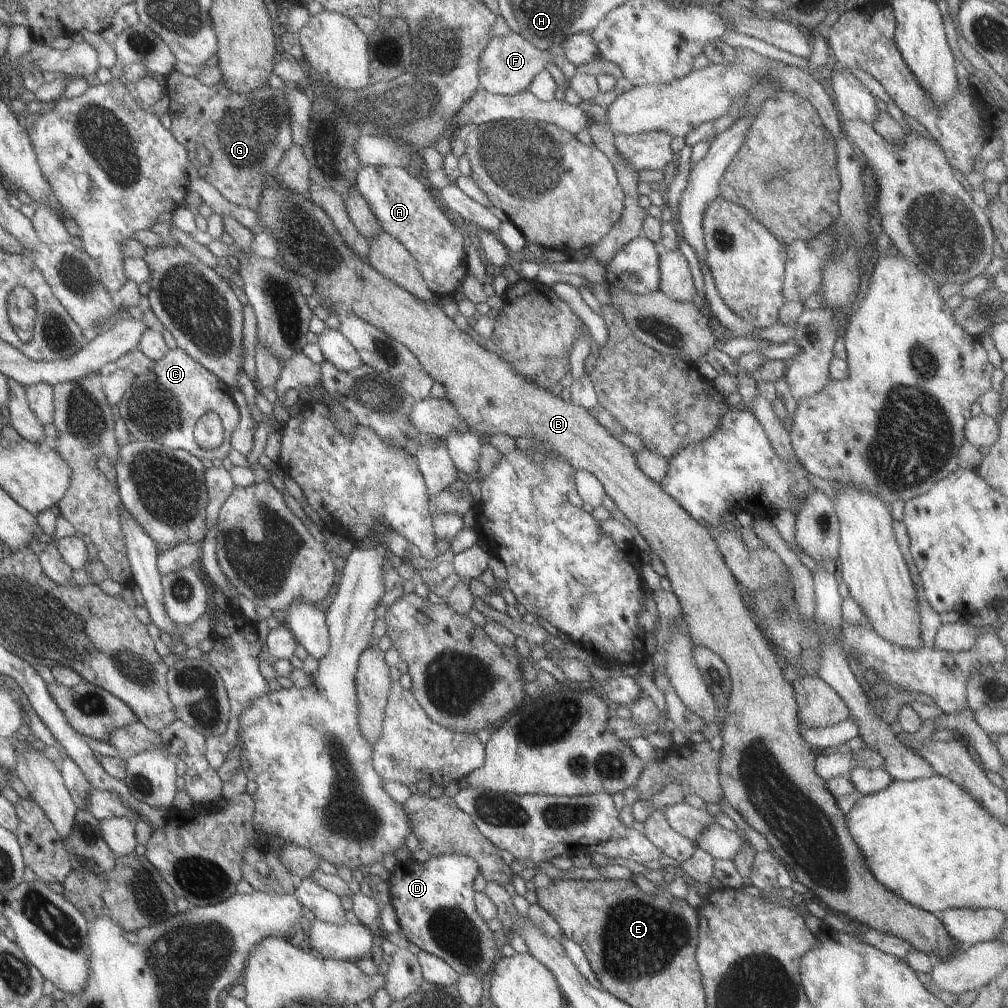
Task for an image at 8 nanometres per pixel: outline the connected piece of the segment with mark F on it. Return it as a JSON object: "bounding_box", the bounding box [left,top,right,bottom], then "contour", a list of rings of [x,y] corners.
{"bounding_box":[478,32,553,95],"contour":[[[509,32],[507,36],[499,35],[489,39],[479,55],[478,88],[491,94],[511,95],[526,90],[527,85],[537,72],[552,62],[553,52],[539,50],[529,44],[520,34]]]}

